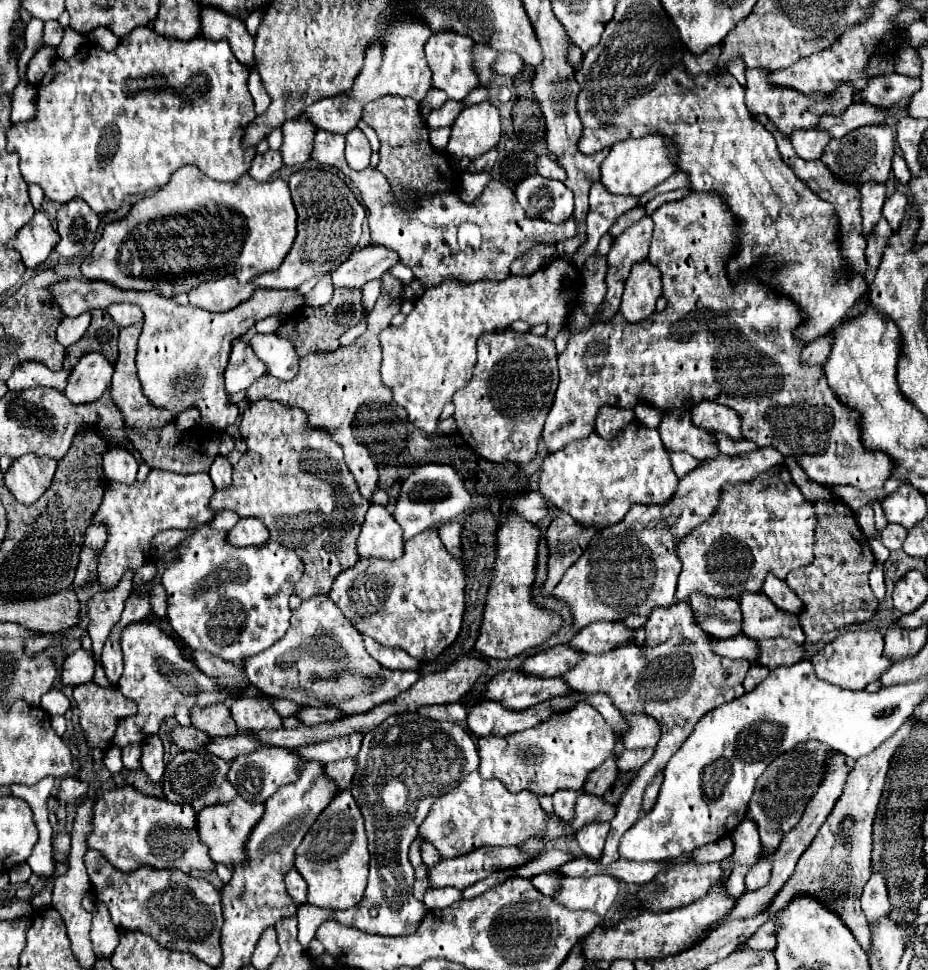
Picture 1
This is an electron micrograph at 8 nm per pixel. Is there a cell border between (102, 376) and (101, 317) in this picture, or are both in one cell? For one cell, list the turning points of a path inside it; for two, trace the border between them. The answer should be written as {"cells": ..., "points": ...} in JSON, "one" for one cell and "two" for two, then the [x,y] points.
{"cells":"two","points":[[69,372],[74,368],[74,363],[90,351],[104,354],[114,364]]}

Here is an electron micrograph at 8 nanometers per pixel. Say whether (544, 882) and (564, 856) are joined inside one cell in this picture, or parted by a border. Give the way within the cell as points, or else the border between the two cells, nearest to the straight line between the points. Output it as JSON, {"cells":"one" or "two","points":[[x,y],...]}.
{"cells":"two","points":[[530,878],[532,878],[534,875],[538,875],[538,873],[548,872],[551,870],[559,870]]}

